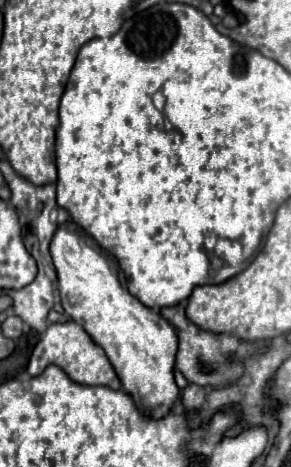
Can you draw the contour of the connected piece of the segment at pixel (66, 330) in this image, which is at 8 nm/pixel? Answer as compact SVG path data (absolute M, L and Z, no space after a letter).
M74 320L68 322L56 322L50 324L46 328L46 332L42 334L42 338L38 340L38 344L34 346L32 354L30 354L30 362L28 362L28 374L30 376L38 376L40 372L44 372L46 366L56 364L60 366L74 382L78 384L88 384L88 386L108 386L112 390L120 390L120 378L114 372L106 352L92 342L92 338L86 334L86 330L76 324Z

